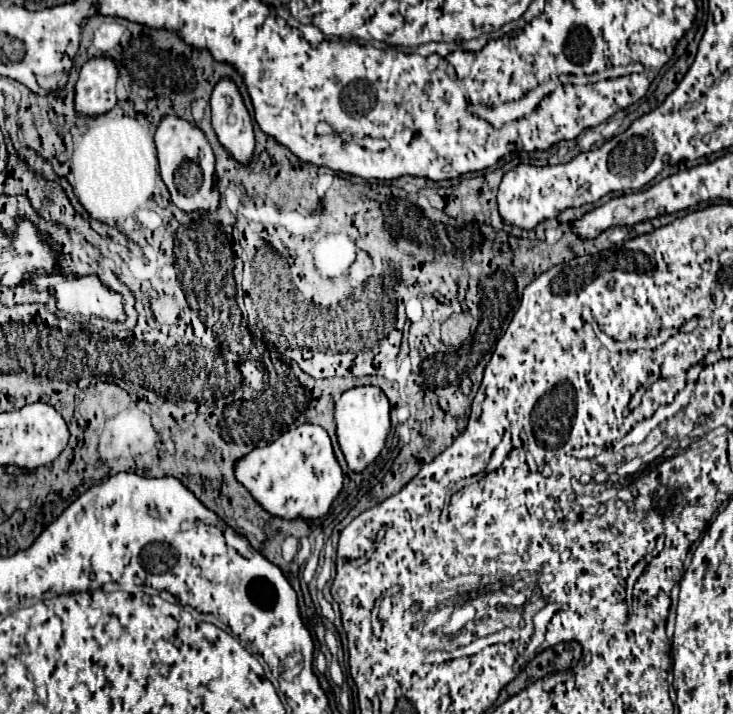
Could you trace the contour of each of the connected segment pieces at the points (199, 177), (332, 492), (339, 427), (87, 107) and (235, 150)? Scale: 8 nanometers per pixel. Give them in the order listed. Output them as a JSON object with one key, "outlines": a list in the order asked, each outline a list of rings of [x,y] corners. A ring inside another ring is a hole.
{"outlines":[[[[168,114],[158,122],[154,142],[160,160],[160,176],[170,190],[172,202],[184,212],[198,208],[216,210],[220,194],[214,184],[214,154],[204,132],[180,116]]],[[[302,424],[288,430],[278,440],[254,448],[234,462],[236,480],[252,494],[252,498],[272,516],[286,520],[314,520],[324,516],[342,488],[342,468],[334,456],[330,436],[324,428]]],[[[362,386],[344,392],[336,400],[334,420],[336,420],[336,438],[348,468],[352,472],[362,472],[368,464],[372,464],[378,458],[390,432],[390,404],[384,392],[376,386]]],[[[110,56],[90,58],[76,82],[76,112],[86,116],[106,114],[116,106],[118,66]]],[[[222,78],[212,92],[212,126],[220,144],[240,162],[248,164],[254,152],[252,118],[244,106],[238,86]]]]}

